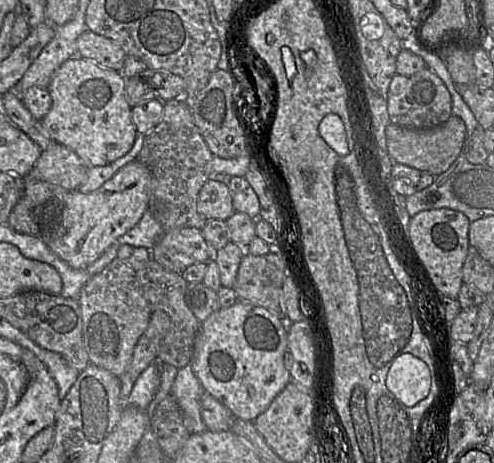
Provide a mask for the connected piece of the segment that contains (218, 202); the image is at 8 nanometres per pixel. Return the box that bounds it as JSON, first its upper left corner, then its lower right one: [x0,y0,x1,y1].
[198,180,234,221]

